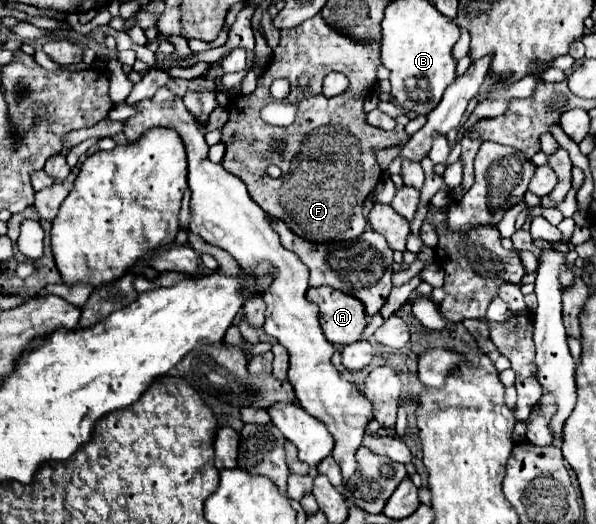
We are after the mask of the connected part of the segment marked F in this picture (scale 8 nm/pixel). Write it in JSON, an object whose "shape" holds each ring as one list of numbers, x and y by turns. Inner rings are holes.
{"shape":[[313,16,311,20,305,20,303,24,297,24,295,28,281,30,281,40,279,46,273,50,273,58,269,68,263,72,263,76,257,82,257,90,251,96,235,96,229,104,229,122,223,128,223,142,227,144,227,152,223,158,223,168,237,178,241,178,247,184,249,196,273,218,281,218,287,222,287,226,301,238,309,242,329,242,329,240,353,240,365,232,367,220,363,218,363,202,365,198,373,192,377,182,383,176,383,170,377,164,375,152,379,148,391,148,391,146,403,146,409,142,409,134,405,130,381,130,365,120,365,110,363,110,363,100,365,96,375,90,377,76,375,70,381,64,379,60,379,42,375,40,357,40,349,34,343,34,329,26,323,16],[329,72,341,72,349,78,349,86,345,92,325,98,321,86,323,80],[307,74,309,84,307,88,299,86,299,76],[275,78,287,78,291,82,291,94,285,98,289,104,297,104,297,116,295,122,287,128,277,128,269,126,261,120,259,110,273,102,273,96,269,94,269,86],[281,138,287,142,285,150,271,152,269,150,269,140],[269,164,277,164,283,170,283,176,273,180,265,174,265,168]]}

